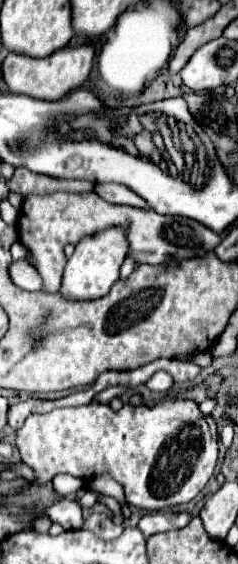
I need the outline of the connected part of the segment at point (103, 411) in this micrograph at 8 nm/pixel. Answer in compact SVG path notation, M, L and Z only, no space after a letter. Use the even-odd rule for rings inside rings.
M163 399L157 405L149 407L149 405L139 405L139 407L131 407L131 405L123 405L119 411L113 411L109 405L101 405L101 403L89 403L85 407L65 407L65 409L53 409L49 413L43 415L29 415L25 425L17 431L17 449L21 453L21 459L25 465L29 465L35 473L35 484L37 487L51 481L57 473L69 473L73 477L79 479L93 479L93 477L101 477L101 475L111 475L117 483L123 485L125 489L125 497L129 505L141 507L141 509L167 509L173 505L181 505L181 503L189 503L209 481L209 477L213 475L215 463L217 463L217 445L219 445L219 435L217 435L217 423L211 415L203 415L199 405L193 399Z

